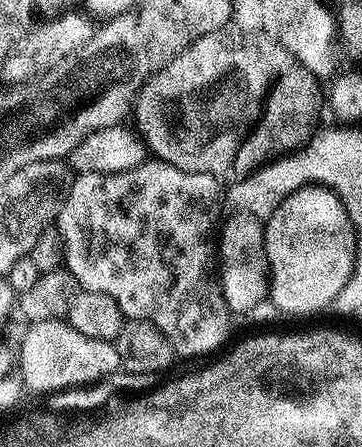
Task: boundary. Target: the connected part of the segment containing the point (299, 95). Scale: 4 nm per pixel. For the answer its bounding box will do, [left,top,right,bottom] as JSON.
[134,29,317,185]

